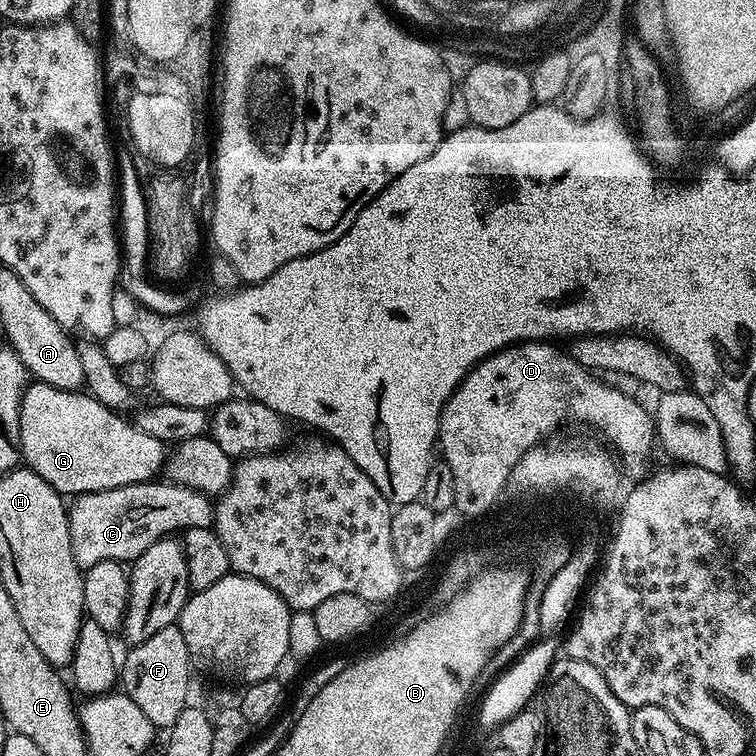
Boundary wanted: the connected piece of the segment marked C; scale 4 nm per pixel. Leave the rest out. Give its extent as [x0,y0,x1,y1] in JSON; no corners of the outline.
[70,479,214,570]

